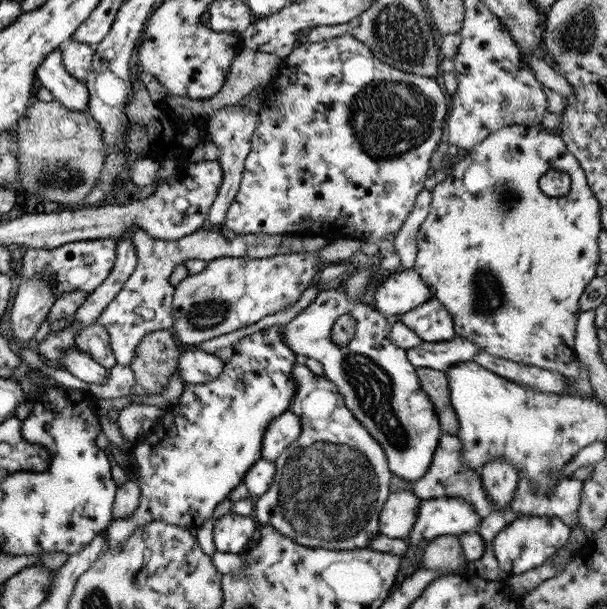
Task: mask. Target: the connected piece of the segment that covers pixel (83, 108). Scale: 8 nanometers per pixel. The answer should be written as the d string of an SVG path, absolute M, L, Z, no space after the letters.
M60 47L45 56L41 66L37 68L37 77L41 81L41 86L49 89L54 98L65 105L65 108L78 113L87 112L89 102L87 85L77 81L67 72L61 58Z

